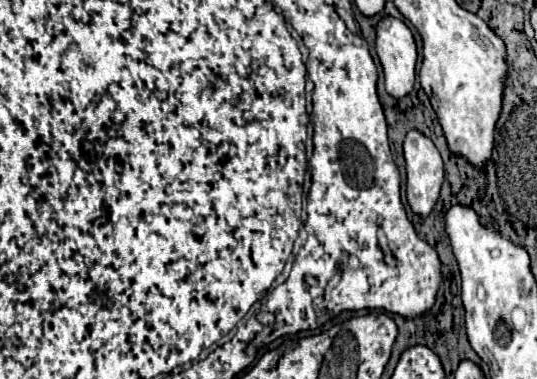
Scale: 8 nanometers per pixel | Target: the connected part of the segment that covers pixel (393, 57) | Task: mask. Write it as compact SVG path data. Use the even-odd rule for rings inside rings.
M385 16L375 26L375 52L383 66L385 88L393 98L403 98L415 84L417 48L411 30L399 18Z

